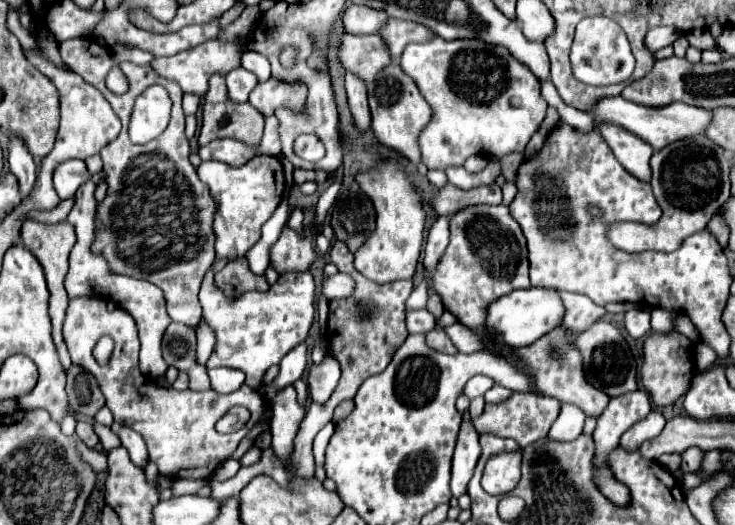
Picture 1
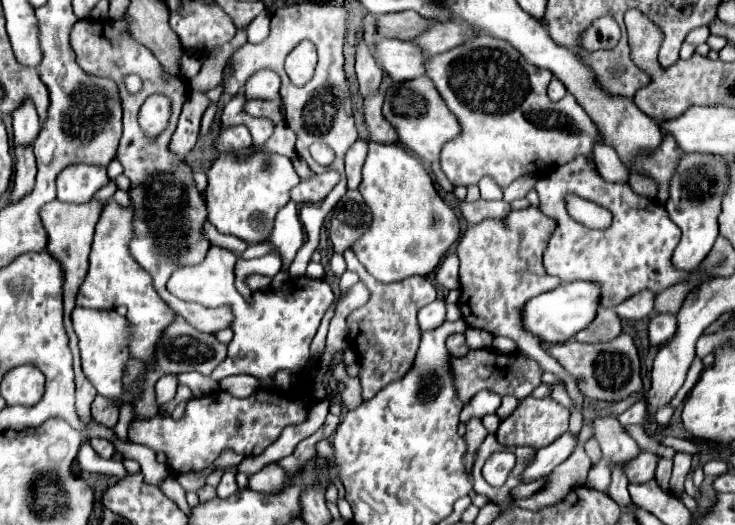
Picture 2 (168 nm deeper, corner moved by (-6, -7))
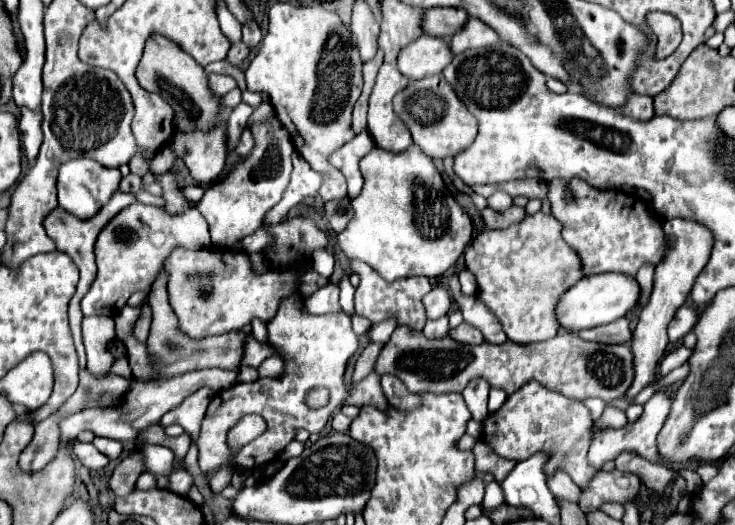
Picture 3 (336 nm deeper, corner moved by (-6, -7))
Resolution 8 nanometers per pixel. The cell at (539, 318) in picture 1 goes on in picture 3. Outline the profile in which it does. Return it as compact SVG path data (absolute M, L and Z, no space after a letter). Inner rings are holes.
M614 272L584 276L580 282L576 282L560 296L556 306L556 320L568 332L578 332L582 328L596 328L616 318L622 318L636 304L638 294L640 288L634 278L628 280L628 276L616 276Z

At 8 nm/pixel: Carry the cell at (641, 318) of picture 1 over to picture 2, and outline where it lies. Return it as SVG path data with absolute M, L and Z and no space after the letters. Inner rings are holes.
M658 314L650 320L648 336L650 344L660 346L666 344L676 334L676 314Z

